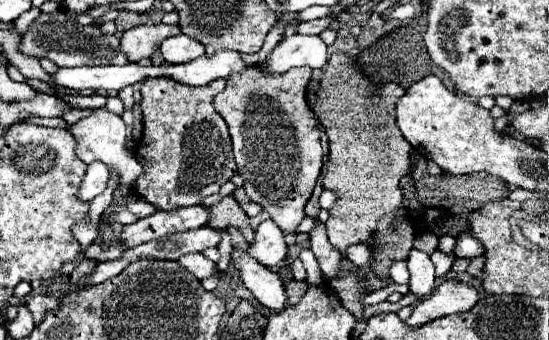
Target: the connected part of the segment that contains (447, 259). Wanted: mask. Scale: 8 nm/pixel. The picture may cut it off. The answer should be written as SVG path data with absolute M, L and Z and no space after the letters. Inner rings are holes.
M436 249L430 256L431 261L435 266L436 277L443 276L446 274L452 267L455 260L455 254L453 252L449 254L444 254Z

